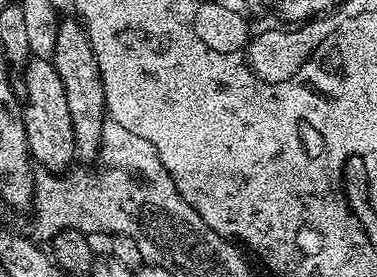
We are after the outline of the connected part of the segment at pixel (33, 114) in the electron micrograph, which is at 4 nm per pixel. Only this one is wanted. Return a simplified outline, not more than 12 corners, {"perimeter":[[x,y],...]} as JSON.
{"perimeter":[[30,59],[23,119],[30,157],[64,173],[77,143],[63,81]]}

